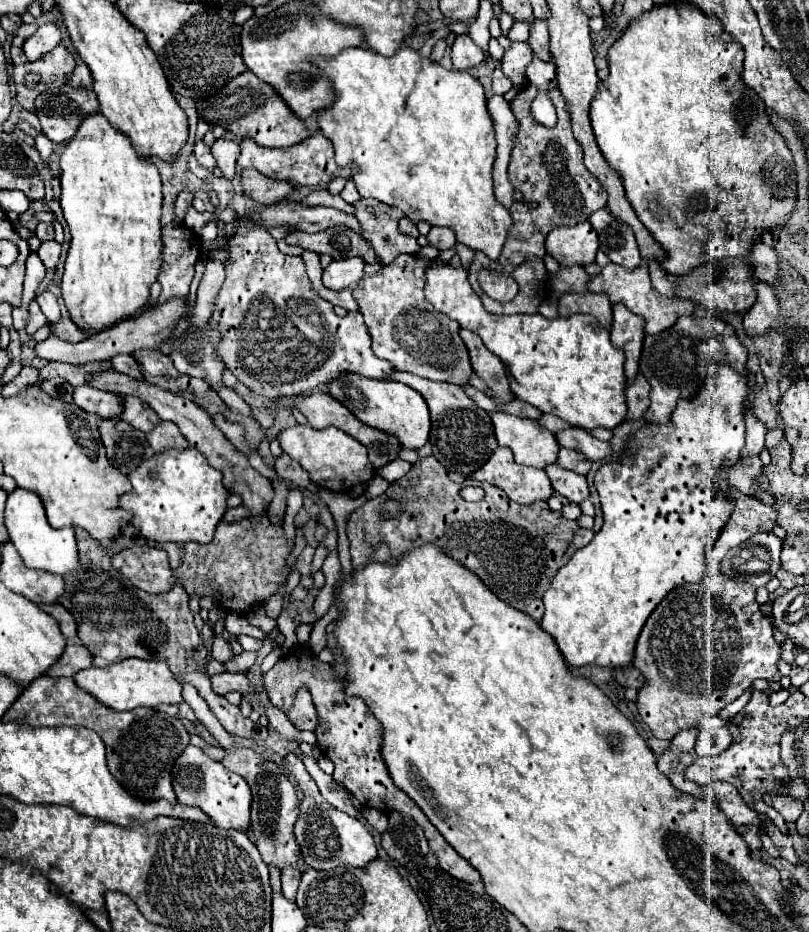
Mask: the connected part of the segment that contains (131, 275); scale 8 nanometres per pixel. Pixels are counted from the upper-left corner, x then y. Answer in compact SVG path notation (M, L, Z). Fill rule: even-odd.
M103 114L87 116L61 156L61 208L71 230L71 248L61 280L61 294L71 320L85 332L103 332L131 318L149 302L149 288L161 268L161 178L155 164L137 156L131 140L117 132Z

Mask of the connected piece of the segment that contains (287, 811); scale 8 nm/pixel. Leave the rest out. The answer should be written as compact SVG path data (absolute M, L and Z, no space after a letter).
M241 744L235 746L233 752L227 752L227 758L223 760L223 766L231 772L237 772L243 776L253 792L253 804L251 804L251 826L257 836L257 848L267 864L275 864L279 868L283 866L297 866L299 858L299 846L293 836L293 824L299 816L299 796L295 786L291 784L289 776L281 766L275 762L265 762L261 756L257 756L251 748L243 748Z

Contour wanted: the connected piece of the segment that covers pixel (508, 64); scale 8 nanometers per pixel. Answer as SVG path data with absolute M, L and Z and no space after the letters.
M513 42L511 48L503 56L503 66L501 66L503 74L507 74L507 78L511 78L513 86L517 90L527 84L525 68L531 60L533 60L533 50L529 48L527 42Z

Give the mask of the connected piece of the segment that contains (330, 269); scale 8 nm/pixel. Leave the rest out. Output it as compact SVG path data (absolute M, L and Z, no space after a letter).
M359 258L333 260L323 270L323 284L329 290L345 290L363 278L363 268L365 268L365 262Z

